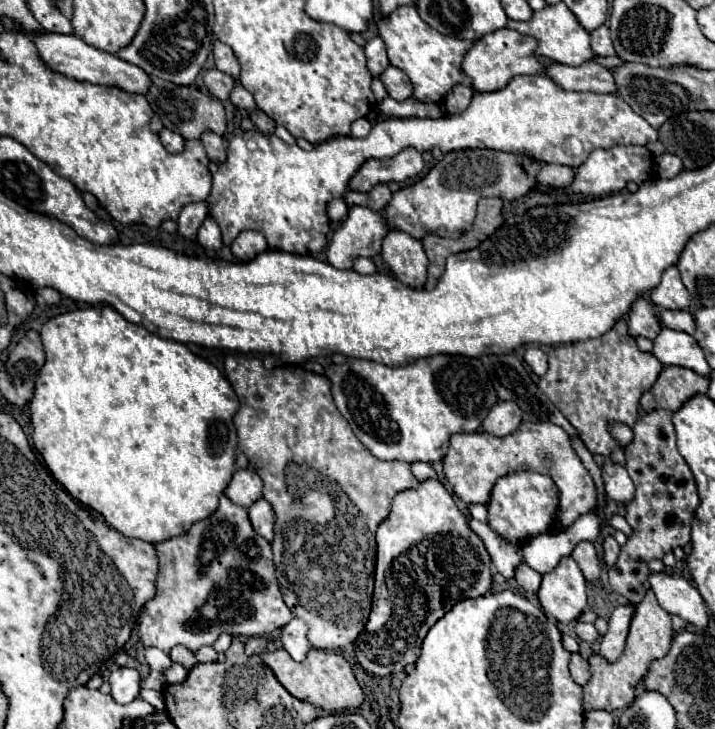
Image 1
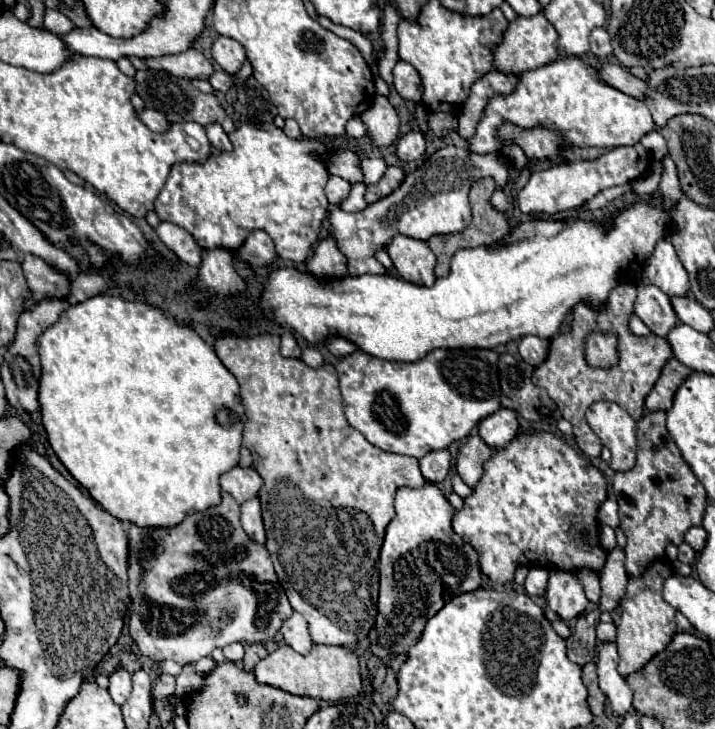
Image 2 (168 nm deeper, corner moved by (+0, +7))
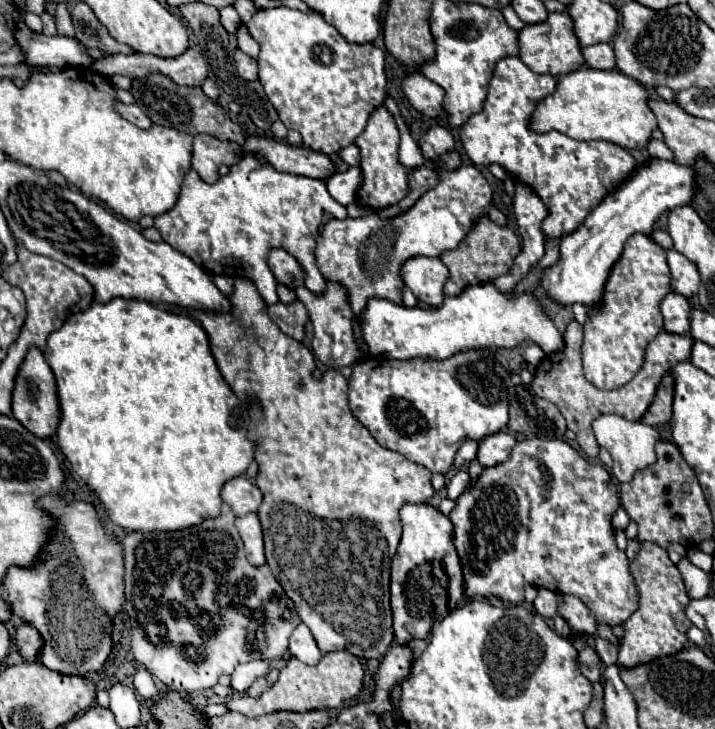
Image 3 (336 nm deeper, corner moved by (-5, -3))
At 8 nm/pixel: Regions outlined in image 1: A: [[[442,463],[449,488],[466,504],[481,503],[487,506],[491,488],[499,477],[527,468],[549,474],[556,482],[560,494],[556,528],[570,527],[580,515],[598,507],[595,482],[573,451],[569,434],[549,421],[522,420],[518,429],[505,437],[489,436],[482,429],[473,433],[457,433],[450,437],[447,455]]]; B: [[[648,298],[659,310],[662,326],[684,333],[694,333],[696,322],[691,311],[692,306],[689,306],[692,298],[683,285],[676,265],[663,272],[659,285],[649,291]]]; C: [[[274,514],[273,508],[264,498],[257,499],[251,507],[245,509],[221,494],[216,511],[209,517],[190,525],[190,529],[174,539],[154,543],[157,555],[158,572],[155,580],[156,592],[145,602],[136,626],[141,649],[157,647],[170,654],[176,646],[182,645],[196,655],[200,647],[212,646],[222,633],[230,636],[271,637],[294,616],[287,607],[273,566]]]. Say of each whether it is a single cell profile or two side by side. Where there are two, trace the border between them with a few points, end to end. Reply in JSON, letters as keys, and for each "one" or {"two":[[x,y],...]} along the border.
{"A":"one","B":{"two":[[658,309],[674,309],[690,309]]},"C":{"two":[[248,509],[249,524],[258,535],[269,542]]}}

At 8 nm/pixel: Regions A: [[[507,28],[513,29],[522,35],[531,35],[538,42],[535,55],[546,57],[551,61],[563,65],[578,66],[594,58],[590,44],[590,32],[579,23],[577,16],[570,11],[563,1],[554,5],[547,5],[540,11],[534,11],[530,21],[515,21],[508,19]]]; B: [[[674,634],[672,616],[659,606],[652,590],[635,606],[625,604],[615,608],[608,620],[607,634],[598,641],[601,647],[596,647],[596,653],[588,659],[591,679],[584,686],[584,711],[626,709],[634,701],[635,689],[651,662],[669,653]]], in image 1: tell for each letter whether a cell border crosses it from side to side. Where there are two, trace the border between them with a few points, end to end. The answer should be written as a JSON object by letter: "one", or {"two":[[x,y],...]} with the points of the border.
{"A":"one","B":{"two":[[634,606],[624,647],[618,658],[608,662],[596,653]]}}

